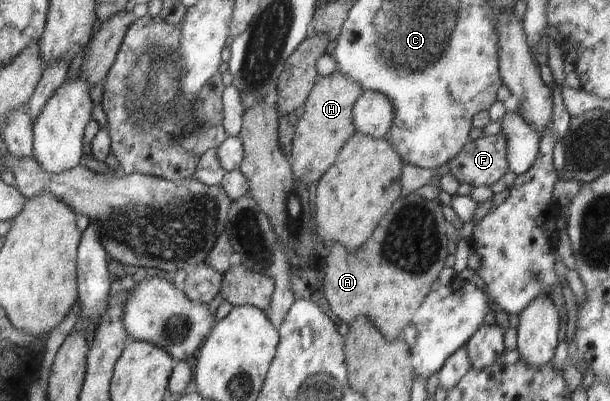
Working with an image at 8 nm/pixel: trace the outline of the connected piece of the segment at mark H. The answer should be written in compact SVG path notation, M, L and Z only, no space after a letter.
M337 67L335 72L327 75L318 75L318 78L305 101L305 110L298 124L294 127L293 144L290 159L293 176L301 180L303 184L318 182L327 169L335 164L341 148L347 144L347 140L356 133L356 125L353 124L353 106L359 96L363 94L363 88L341 74Z

